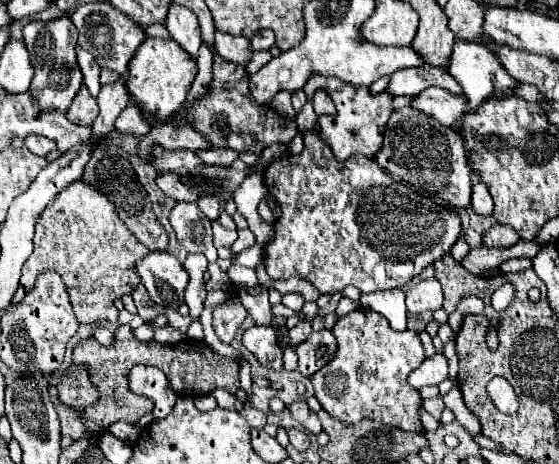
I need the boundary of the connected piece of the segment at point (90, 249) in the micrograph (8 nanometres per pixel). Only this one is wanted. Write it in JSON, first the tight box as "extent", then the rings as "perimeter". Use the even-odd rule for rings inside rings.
{"extent":[22,181,148,323],"perimeter":[[[74,181],[40,215],[34,233],[34,251],[22,267],[22,285],[24,289],[32,289],[38,273],[56,271],[66,285],[78,323],[116,323],[120,313],[114,307],[114,299],[130,295],[140,283],[134,261],[146,257],[146,253],[148,249],[118,219],[110,199],[96,187]]]}

